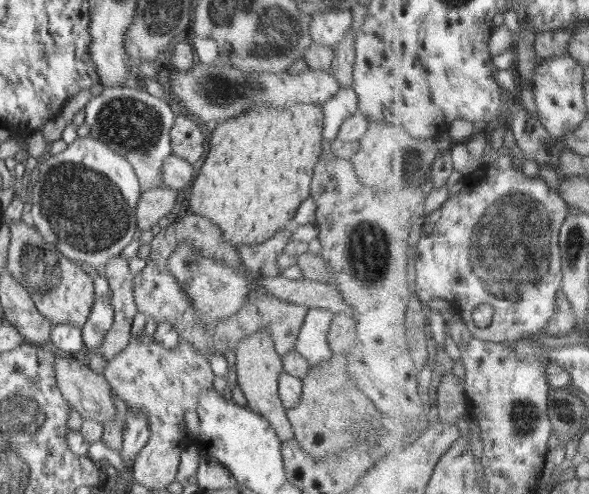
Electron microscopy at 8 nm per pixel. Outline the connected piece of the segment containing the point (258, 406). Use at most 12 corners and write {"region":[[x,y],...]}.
{"region":[[264,328],[238,342],[247,407],[294,438],[277,388],[283,359]]}

